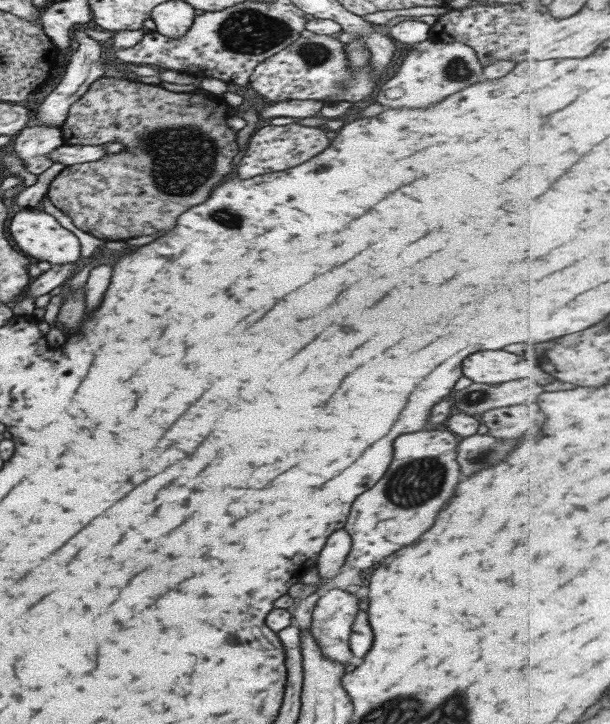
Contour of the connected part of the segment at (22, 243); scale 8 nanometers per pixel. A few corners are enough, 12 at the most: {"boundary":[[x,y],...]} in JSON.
{"boundary":[[21,209],[7,232],[29,262],[79,259],[77,238],[42,209]]}

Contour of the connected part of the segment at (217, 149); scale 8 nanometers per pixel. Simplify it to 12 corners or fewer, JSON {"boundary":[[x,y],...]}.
{"boundary":[[97,78],[49,202],[105,242],[171,230],[239,152],[220,95]]}

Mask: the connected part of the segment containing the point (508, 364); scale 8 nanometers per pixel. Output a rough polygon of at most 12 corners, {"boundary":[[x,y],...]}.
{"boundary":[[503,350],[469,354],[461,370],[478,384],[537,374],[537,360]]}

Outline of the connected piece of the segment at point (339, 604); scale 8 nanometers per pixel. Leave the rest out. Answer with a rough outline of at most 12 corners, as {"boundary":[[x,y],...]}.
{"boundary":[[327,588],[308,631],[325,658],[348,665],[357,596]]}

